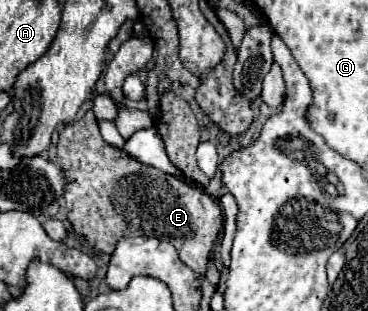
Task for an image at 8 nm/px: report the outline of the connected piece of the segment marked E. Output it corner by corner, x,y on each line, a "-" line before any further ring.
87,111
79,121
61,131
57,163
69,181
65,187
67,219
73,231
83,235
97,253
111,255
123,237
159,237
179,251
181,261
197,273
197,279
207,273
215,239
223,225
223,213
215,197
105,143
93,111

